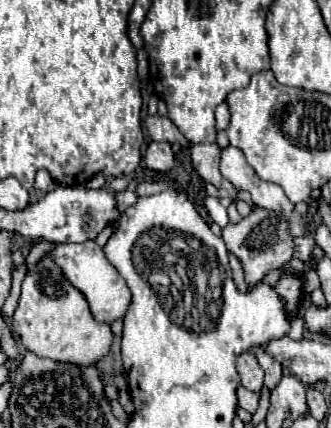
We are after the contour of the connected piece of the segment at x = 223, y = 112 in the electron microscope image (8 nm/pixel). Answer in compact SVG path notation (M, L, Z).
M221 103L217 109L215 109L215 127L217 127L217 131L223 131L223 129L227 129L227 125L229 125L229 109L227 109L227 105L225 103Z

